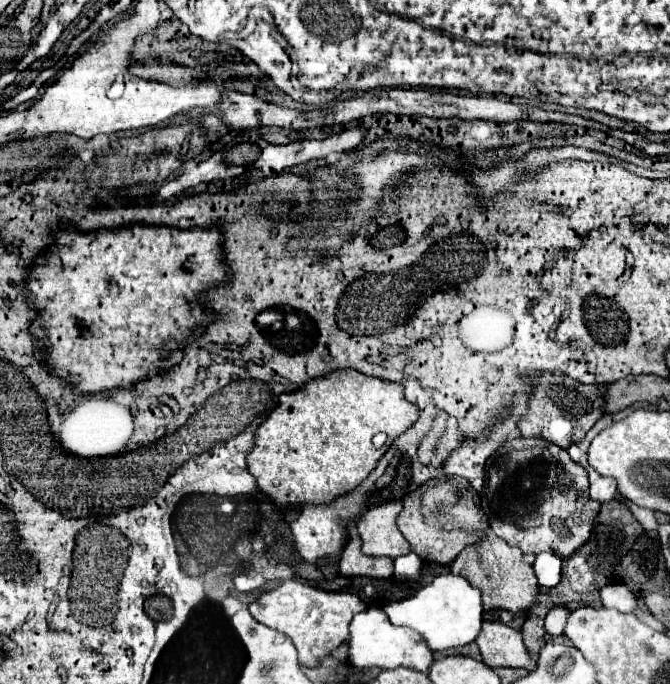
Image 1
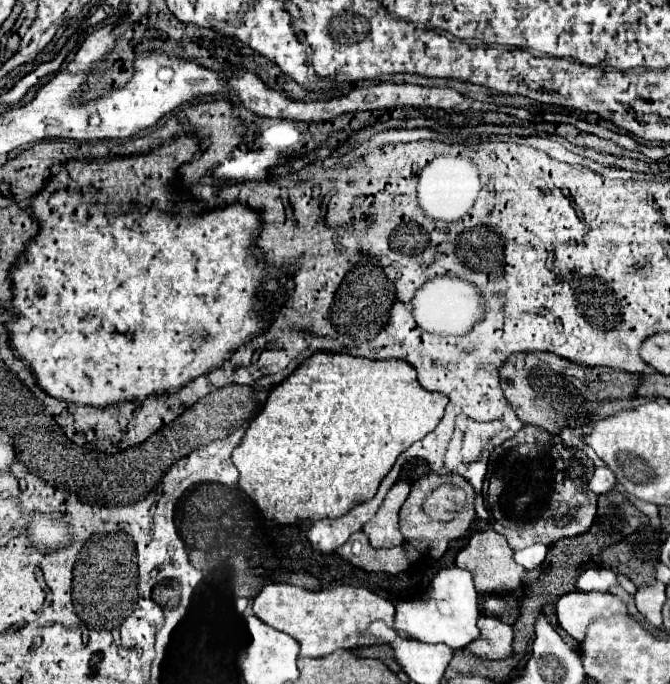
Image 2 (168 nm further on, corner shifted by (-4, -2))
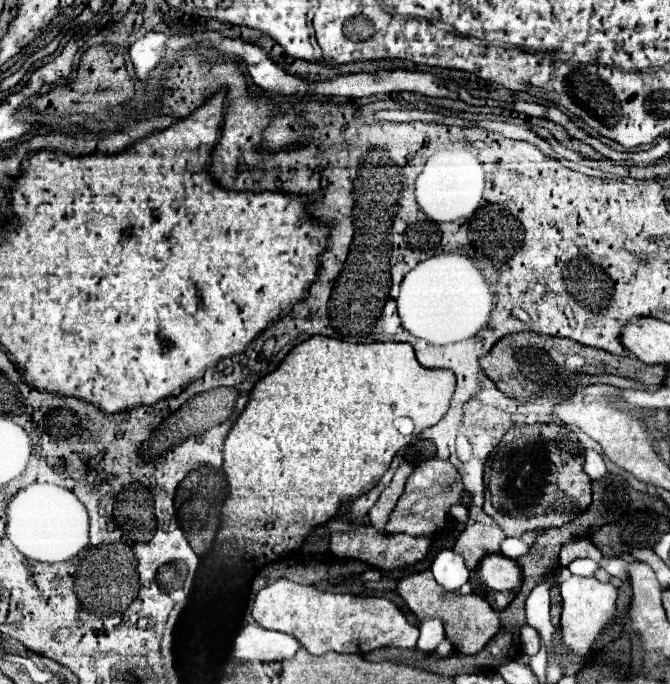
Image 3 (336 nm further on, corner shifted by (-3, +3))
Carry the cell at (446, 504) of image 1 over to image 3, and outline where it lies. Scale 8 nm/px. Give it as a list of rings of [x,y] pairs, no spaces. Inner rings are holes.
[[[430,458],[416,466],[412,476],[406,482],[404,494],[400,496],[392,518],[388,520],[386,532],[388,534],[412,534],[412,536],[428,536],[434,538],[440,528],[444,528],[446,518],[450,514],[450,508],[460,502],[464,492],[462,478],[454,466],[450,466],[446,460]]]

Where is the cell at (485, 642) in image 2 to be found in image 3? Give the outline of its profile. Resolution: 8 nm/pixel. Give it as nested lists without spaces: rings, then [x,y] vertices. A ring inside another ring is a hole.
[[[430,570],[420,572],[420,574],[412,574],[404,580],[400,580],[398,584],[398,594],[406,600],[408,608],[418,616],[418,618],[430,618],[436,616],[440,620],[444,620],[446,624],[446,638],[452,642],[452,646],[460,652],[460,654],[478,654],[484,644],[488,644],[500,630],[500,618],[498,612],[492,610],[492,606],[474,594],[468,596],[456,596],[456,594],[448,594],[444,592]]]

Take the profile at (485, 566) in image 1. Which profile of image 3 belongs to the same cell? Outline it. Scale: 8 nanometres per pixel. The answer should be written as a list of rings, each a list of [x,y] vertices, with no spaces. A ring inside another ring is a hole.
[[[468,524],[466,530],[458,536],[454,544],[454,552],[460,554],[466,562],[468,570],[476,570],[484,556],[498,554],[500,544],[506,540],[506,534],[496,524]]]

